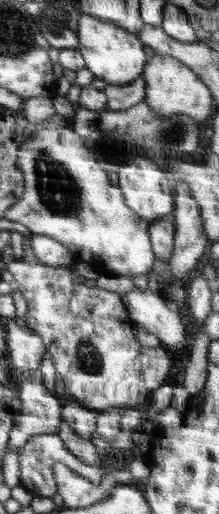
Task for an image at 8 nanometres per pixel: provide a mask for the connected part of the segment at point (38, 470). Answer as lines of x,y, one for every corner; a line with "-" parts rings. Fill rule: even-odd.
56,433
32,436
19,449
19,462
21,487
29,491
33,498
52,498
57,493
54,481
54,464
56,463
64,464
65,467
70,468
72,472
88,479
96,487
100,485
102,478
106,475
106,469
102,463
99,463
99,465
86,465
66,449
62,438

